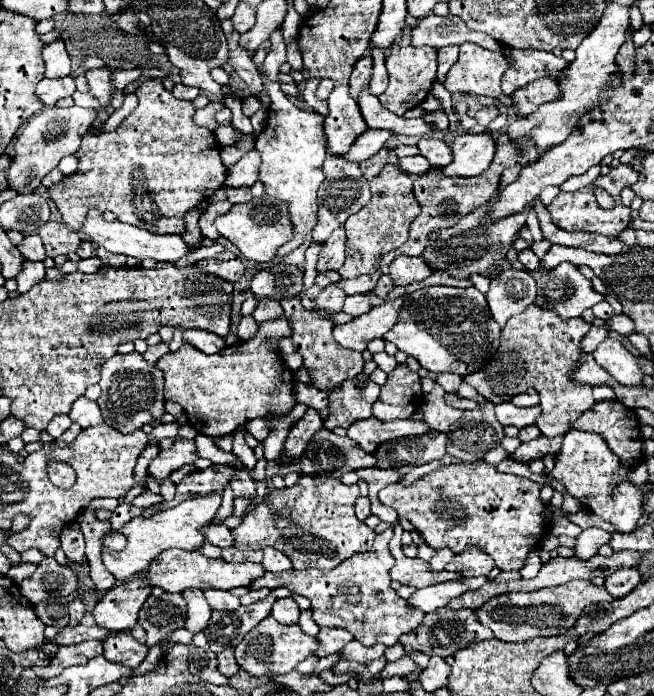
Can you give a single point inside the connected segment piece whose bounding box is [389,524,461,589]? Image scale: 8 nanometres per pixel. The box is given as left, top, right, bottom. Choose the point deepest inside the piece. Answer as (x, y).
(416, 572)

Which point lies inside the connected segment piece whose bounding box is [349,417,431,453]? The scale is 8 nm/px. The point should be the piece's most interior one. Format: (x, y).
(368, 433)

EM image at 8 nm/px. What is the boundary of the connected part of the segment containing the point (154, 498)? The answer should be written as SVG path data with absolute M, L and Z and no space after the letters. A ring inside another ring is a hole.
M145 489L141 495L137 495L133 499L133 505L135 507L149 507L149 505L155 505L155 503L161 503L163 501L163 495L159 493L151 493L149 489Z

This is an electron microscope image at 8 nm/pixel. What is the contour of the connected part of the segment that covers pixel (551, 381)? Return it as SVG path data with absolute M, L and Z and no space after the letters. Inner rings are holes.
M533 303L527 307L527 311L511 317L501 329L497 365L485 365L481 371L467 375L465 381L471 383L491 403L503 403L507 397L529 387L537 389L543 409L537 427L545 437L559 437L571 427L573 421L581 417L583 411L595 403L595 399L591 399L591 385L567 383L567 367L579 359L579 341L589 329L591 325L581 317L563 321L553 309Z

